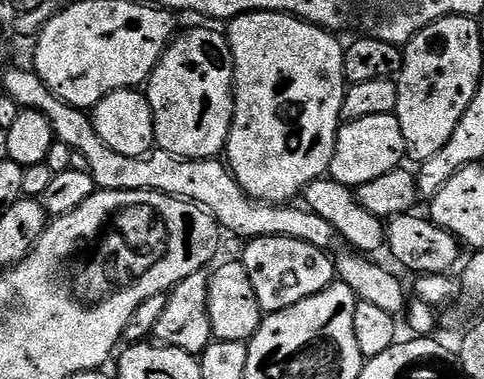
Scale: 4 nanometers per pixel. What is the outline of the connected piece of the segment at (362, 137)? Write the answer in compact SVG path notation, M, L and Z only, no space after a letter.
M394 113L385 115L369 115L369 119L357 119L340 124L339 134L335 137L335 150L331 160L329 176L331 180L358 187L369 183L369 179L377 179L381 175L389 175L389 171L400 168L407 157L407 144L405 135L401 135L401 123L395 118Z

